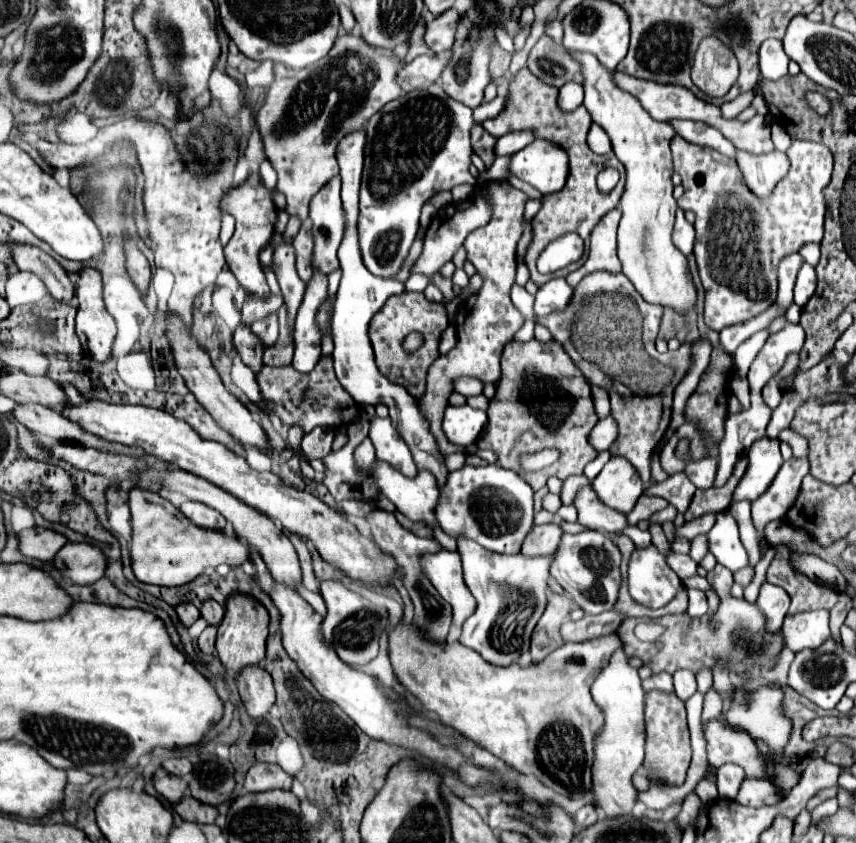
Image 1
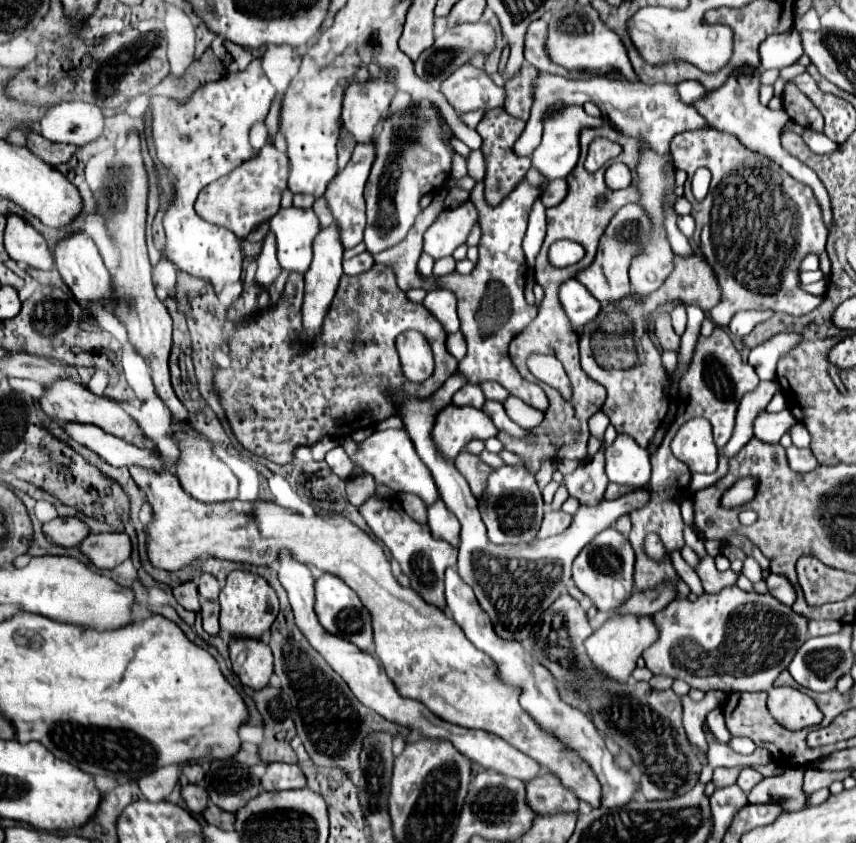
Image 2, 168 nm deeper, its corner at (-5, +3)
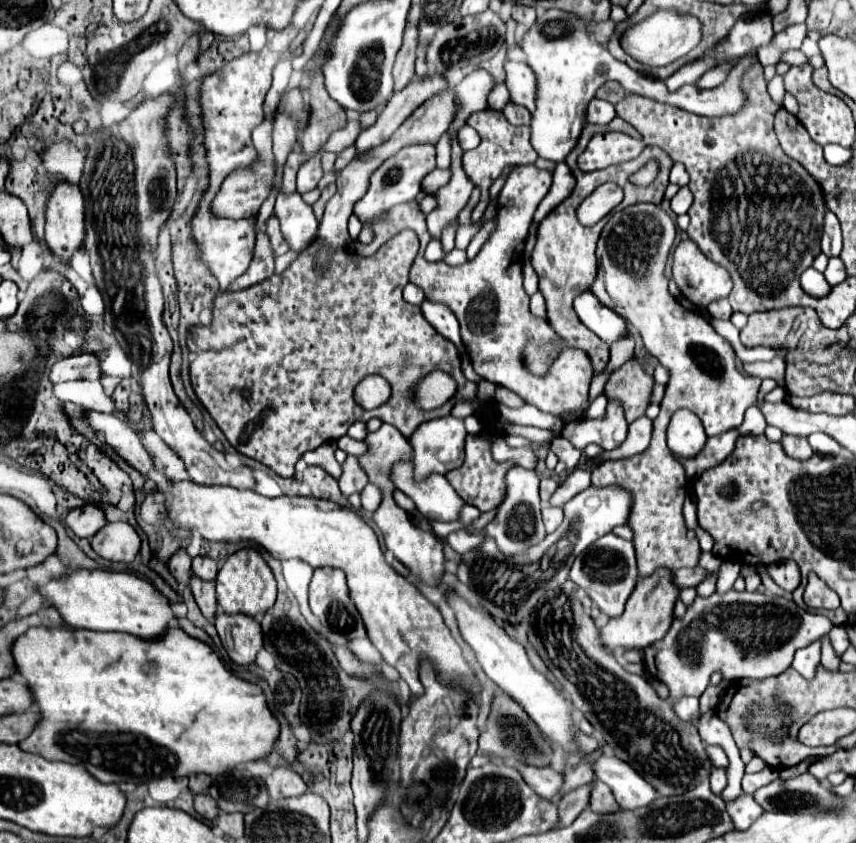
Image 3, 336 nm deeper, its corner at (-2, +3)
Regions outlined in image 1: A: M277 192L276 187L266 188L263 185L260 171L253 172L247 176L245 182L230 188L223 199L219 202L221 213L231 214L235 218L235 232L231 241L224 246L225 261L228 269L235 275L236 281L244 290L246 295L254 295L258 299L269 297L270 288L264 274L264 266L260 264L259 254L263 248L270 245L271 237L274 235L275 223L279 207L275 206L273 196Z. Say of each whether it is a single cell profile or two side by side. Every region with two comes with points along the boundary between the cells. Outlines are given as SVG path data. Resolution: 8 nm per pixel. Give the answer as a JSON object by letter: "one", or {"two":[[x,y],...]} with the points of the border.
{"A":"one"}

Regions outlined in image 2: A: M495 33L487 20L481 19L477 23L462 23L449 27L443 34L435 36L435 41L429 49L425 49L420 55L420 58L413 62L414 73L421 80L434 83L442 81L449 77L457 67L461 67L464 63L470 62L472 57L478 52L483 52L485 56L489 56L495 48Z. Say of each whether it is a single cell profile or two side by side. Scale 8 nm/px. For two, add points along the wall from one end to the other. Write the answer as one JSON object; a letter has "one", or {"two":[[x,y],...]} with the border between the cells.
{"A":"one"}

